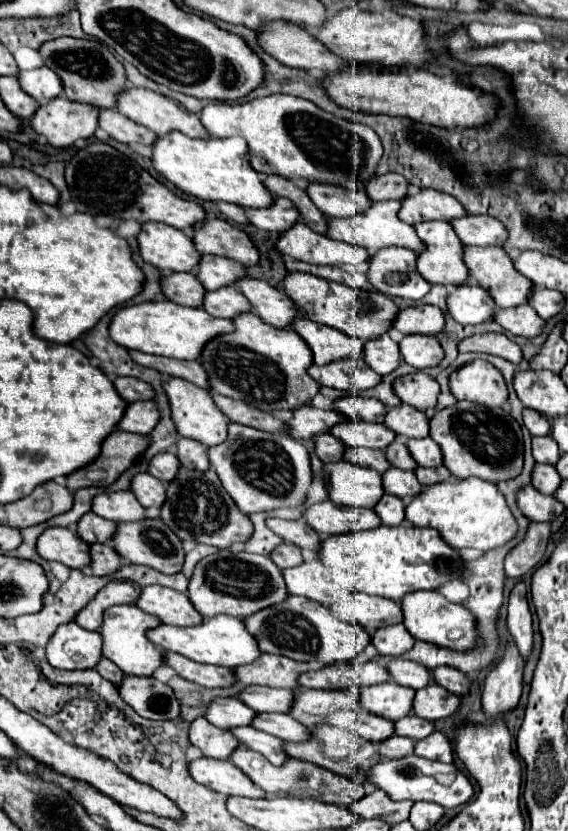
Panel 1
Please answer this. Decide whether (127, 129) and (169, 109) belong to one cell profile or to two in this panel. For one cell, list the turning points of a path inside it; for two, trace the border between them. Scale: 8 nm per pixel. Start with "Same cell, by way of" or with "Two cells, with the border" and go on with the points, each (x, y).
Two cells, with the border (117, 109), (129, 120), (142, 124), (145, 128), (155, 132), (158, 137)

